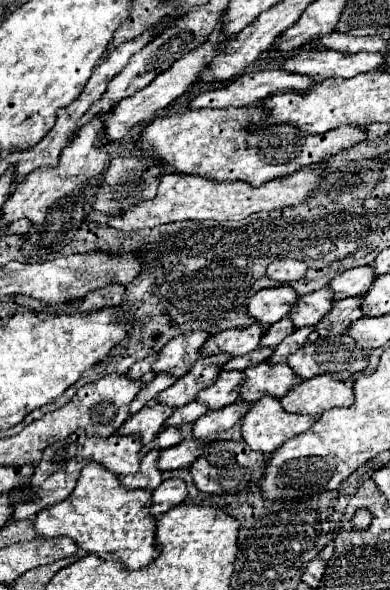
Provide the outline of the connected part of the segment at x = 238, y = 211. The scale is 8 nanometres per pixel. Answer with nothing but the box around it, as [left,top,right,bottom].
[89,164,321,230]

